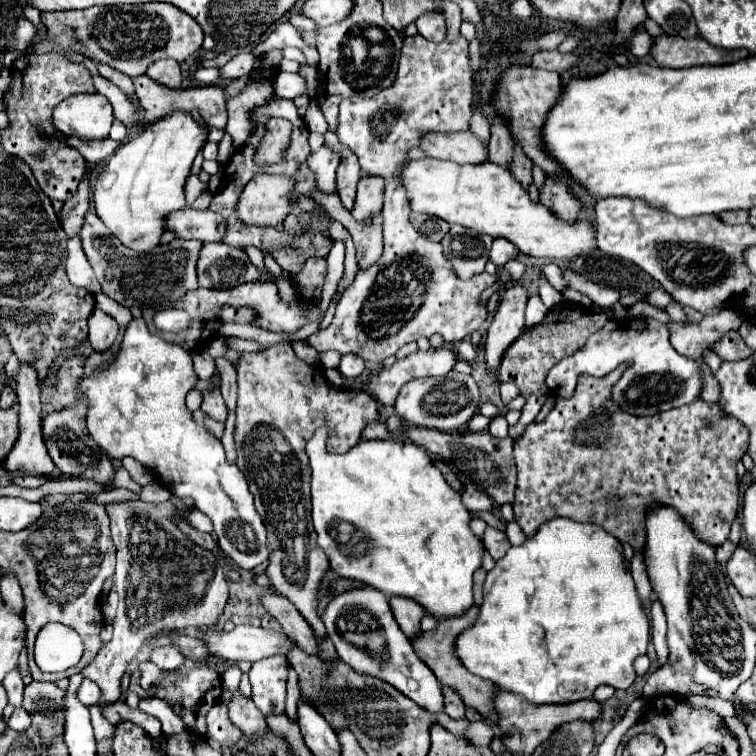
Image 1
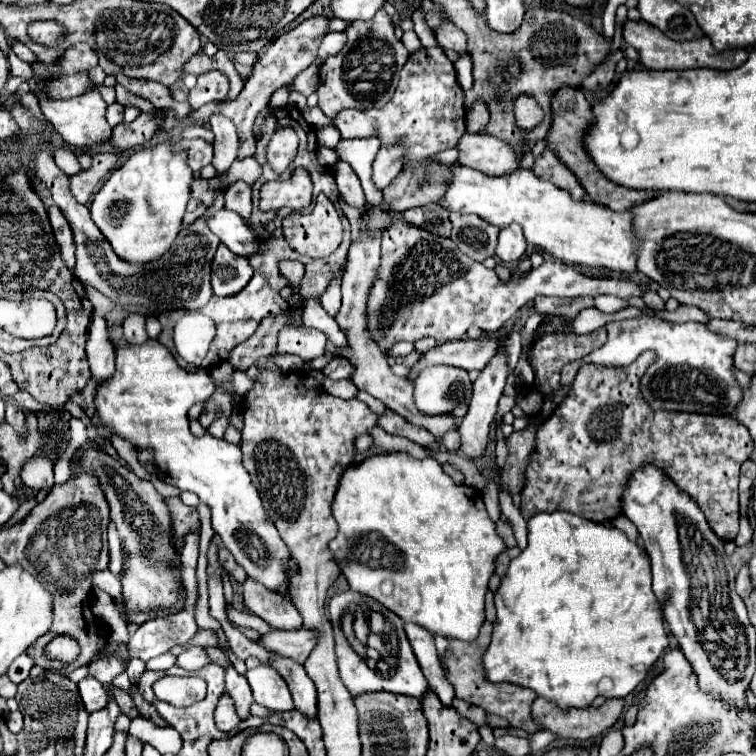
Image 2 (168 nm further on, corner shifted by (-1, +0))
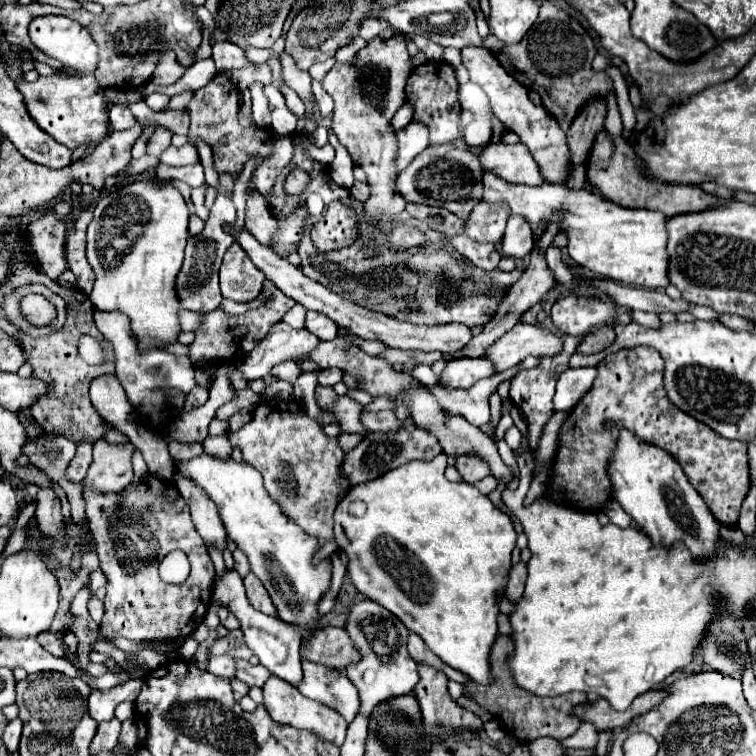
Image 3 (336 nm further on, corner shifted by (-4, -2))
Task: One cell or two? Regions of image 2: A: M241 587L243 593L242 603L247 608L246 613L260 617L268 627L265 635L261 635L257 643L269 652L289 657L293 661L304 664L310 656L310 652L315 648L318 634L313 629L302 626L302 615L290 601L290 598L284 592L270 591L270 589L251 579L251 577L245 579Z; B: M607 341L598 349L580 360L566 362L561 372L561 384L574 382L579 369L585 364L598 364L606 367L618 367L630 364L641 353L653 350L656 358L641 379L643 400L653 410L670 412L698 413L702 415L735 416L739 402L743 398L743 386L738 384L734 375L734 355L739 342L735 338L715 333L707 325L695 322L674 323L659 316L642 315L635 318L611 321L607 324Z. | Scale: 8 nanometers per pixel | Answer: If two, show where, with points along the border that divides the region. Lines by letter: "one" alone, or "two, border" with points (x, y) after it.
A: two, border (300, 623), (297, 628), (291, 629), (268, 628)
B: one

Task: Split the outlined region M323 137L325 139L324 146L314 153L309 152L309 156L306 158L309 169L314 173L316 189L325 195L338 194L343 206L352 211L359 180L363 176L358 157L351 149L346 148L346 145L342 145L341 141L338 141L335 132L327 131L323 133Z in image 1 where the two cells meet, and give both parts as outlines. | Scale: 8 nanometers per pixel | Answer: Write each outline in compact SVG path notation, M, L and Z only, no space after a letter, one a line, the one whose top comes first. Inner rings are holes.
M327 131L323 133L323 137L324 146L340 155L340 164L337 168L338 196L341 198L343 206L352 211L359 180L363 176L358 157L351 149L338 141L335 132Z
M323 146L314 153L309 152L306 163L314 173L316 189L325 195L338 194L337 168L340 164L340 155L337 152Z

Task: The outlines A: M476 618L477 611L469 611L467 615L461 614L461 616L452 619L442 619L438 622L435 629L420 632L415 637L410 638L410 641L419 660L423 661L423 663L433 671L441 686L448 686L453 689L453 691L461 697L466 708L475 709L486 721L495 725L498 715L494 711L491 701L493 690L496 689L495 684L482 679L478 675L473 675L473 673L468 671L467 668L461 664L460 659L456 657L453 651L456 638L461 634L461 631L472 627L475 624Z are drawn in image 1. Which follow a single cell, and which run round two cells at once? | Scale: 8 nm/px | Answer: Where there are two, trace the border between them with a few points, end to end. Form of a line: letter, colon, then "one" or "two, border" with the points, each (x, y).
A: one

